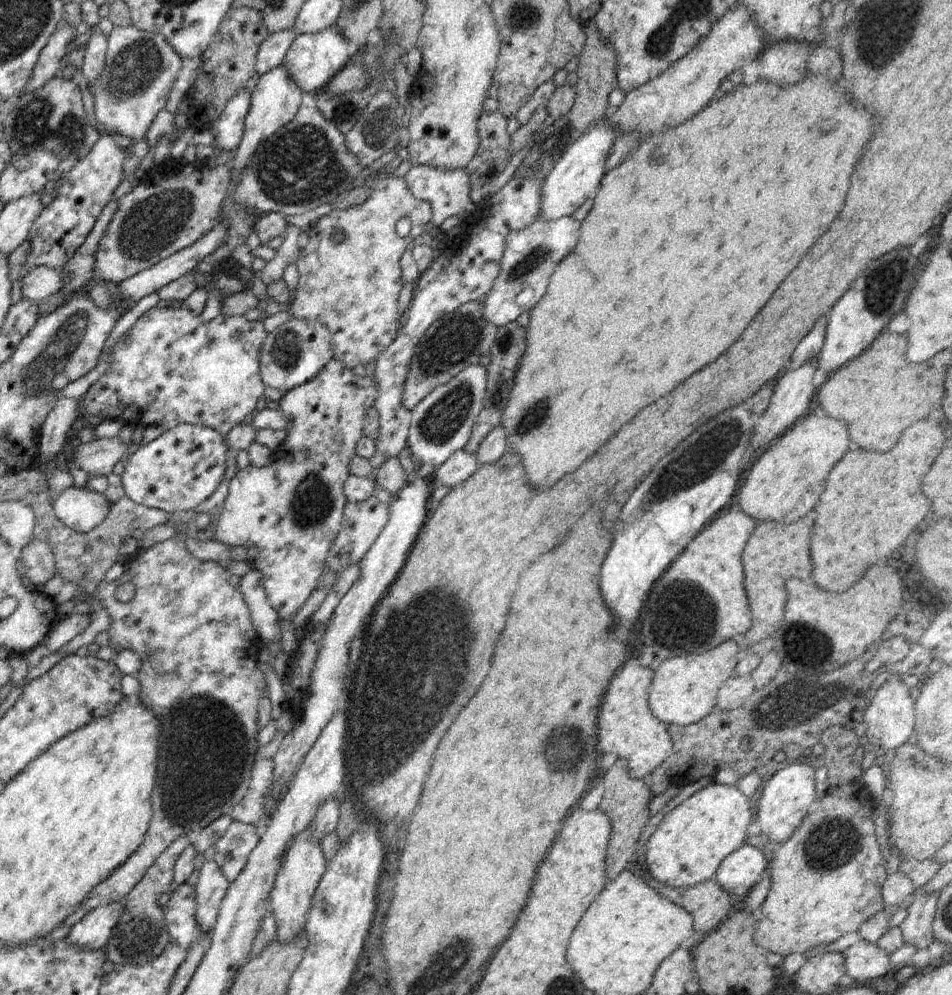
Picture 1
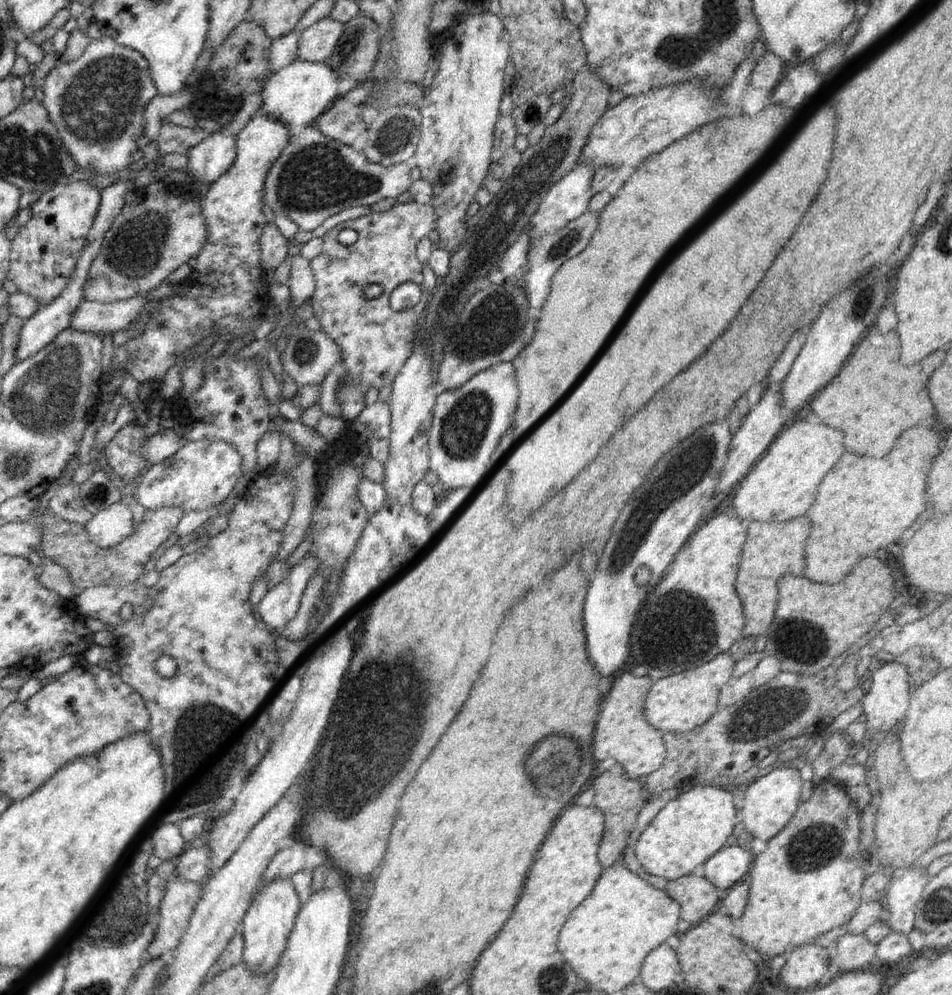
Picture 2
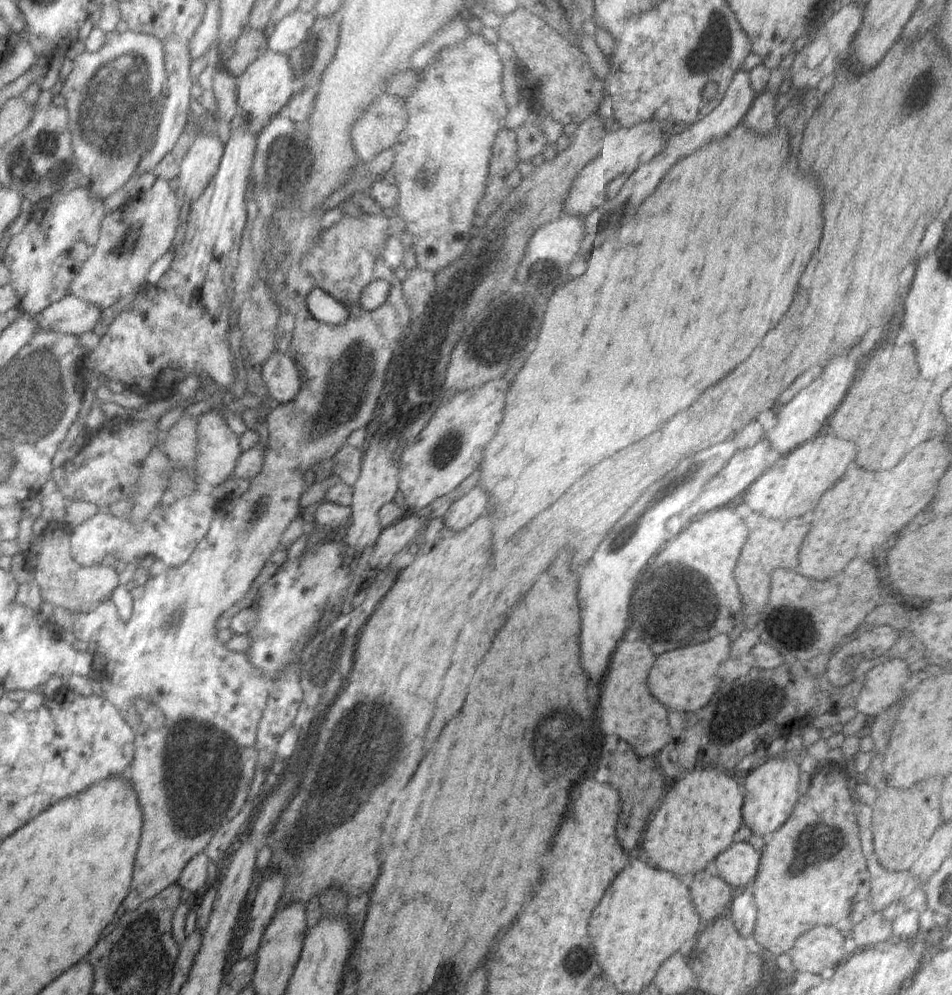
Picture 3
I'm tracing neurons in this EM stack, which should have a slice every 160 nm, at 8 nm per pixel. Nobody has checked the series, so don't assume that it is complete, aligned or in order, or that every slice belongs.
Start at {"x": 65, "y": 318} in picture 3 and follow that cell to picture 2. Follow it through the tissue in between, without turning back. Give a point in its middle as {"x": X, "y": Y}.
{"x": 94, "y": 319}

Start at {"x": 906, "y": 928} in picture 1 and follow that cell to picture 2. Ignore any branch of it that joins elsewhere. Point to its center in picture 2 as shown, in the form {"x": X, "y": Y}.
{"x": 906, "y": 886}

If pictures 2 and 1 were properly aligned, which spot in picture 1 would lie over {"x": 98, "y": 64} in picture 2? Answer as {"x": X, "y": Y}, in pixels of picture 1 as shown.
{"x": 124, "y": 51}

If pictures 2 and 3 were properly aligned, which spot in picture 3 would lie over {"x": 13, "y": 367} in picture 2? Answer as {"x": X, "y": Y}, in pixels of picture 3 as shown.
{"x": 0, "y": 356}

